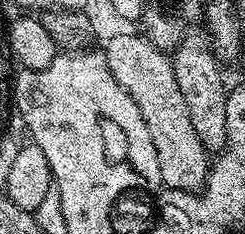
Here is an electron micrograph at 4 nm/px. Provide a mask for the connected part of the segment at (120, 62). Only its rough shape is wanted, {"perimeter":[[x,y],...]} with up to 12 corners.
{"perimeter":[[136,31],[104,41],[159,154],[164,187],[200,192],[210,153],[168,51]]}

